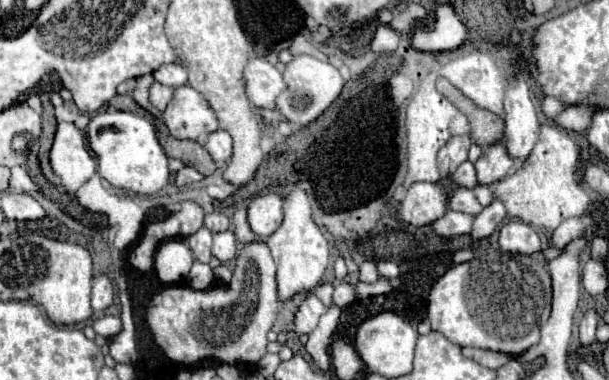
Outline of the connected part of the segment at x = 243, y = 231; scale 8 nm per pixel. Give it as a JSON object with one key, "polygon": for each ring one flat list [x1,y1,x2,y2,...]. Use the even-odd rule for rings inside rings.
{"polygon":[[238,209,238,211,236,211,232,223,234,223,236,239,238,239,240,243,248,243,248,239,254,239,254,237,256,237,256,235,252,233,248,221,246,221,246,211,244,211,244,209]]}

